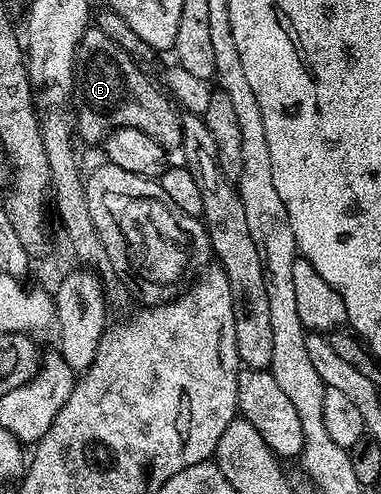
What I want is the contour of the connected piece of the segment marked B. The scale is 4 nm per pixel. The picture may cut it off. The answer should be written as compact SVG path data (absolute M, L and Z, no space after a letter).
M95 25L85 30L77 43L71 92L73 111L77 114L75 131L80 142L82 139L85 145L97 145L114 128L134 127L154 138L163 148L180 148L181 115L178 108L170 101L166 92L160 86L157 88L133 63L136 63L134 56L111 41L107 33L103 33Z

